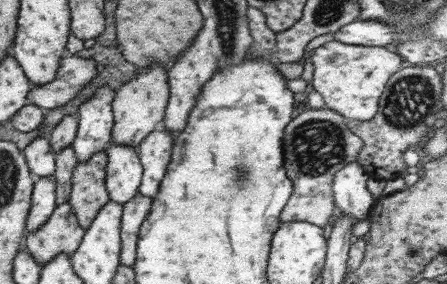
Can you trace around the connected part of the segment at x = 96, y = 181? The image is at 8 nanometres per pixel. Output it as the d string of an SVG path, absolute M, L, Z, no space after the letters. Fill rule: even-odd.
M92 154L86 162L76 162L70 176L70 194L67 201L72 207L80 228L87 230L100 208L109 202L105 189L106 155Z

